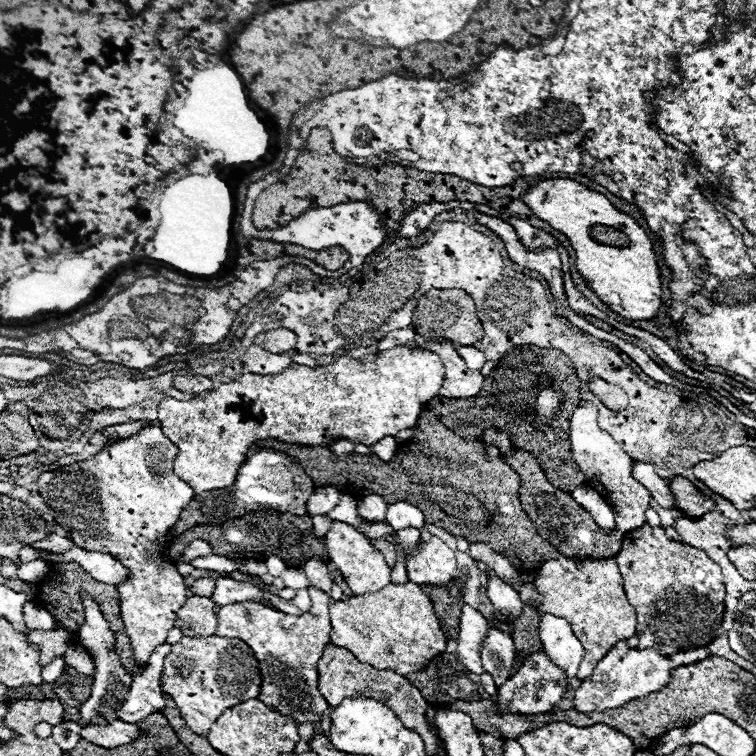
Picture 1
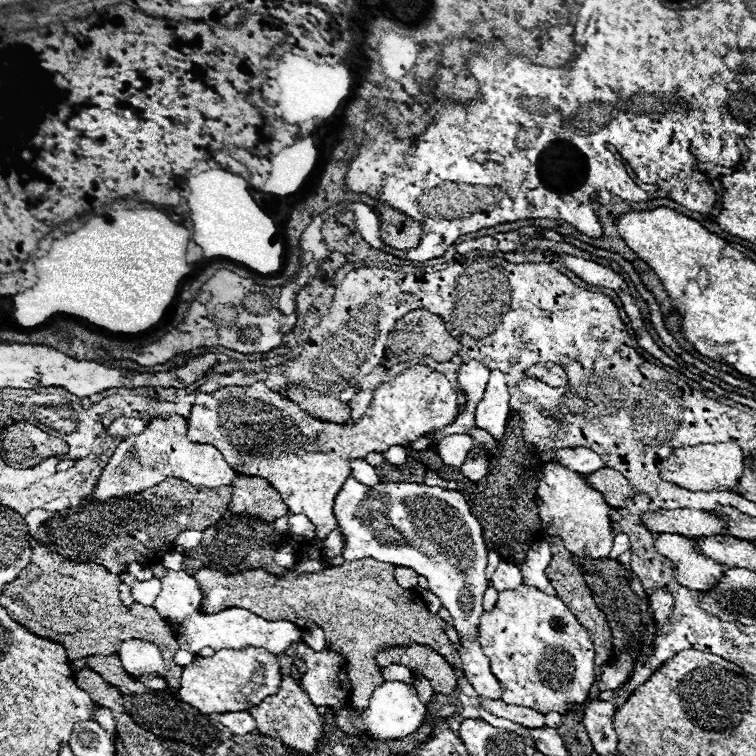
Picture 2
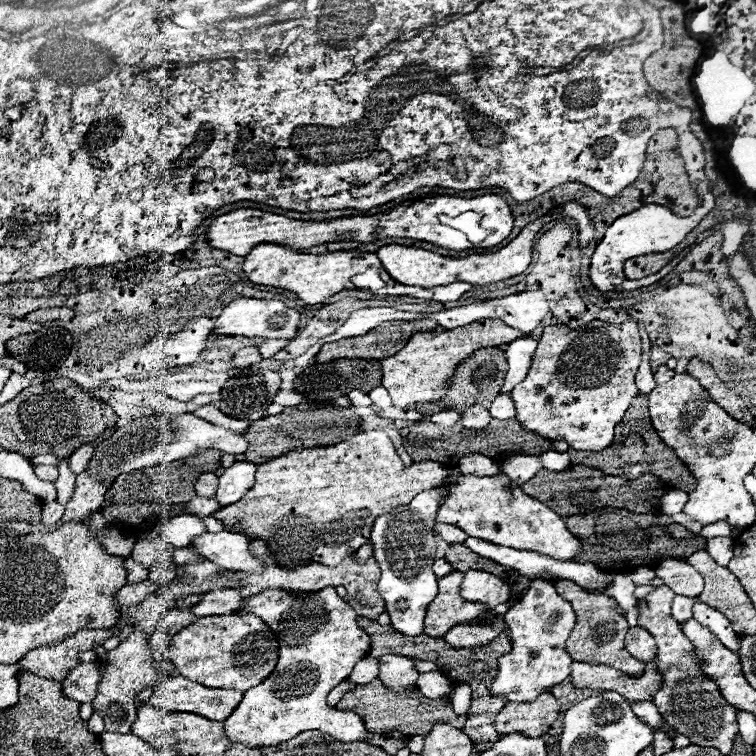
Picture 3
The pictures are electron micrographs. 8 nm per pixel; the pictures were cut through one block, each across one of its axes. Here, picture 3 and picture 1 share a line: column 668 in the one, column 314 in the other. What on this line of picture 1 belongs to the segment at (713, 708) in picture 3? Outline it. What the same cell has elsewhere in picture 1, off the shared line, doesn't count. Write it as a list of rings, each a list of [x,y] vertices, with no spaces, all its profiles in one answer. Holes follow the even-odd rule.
[[[310,588],[310,598],[312,598],[312,614],[302,614],[302,616],[290,616],[254,602],[220,606],[216,634],[228,638],[240,638],[254,650],[262,674],[262,686],[258,694],[260,702],[276,708],[280,714],[292,718],[296,724],[310,722],[316,726],[322,722],[324,712],[330,708],[330,704],[318,690],[318,674],[316,674],[316,664],[322,656],[322,650],[330,642],[330,614],[328,614],[328,594]]]

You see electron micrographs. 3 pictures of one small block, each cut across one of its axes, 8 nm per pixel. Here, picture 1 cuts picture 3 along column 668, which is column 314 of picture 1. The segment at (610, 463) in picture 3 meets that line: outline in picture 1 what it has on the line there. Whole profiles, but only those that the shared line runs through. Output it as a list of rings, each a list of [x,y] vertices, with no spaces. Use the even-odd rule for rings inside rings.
[[[424,410],[416,424],[420,426],[420,434],[402,442],[398,456],[388,464],[366,454],[336,458],[332,450],[322,446],[296,446],[278,440],[260,440],[258,446],[280,450],[296,458],[316,486],[332,484],[354,498],[380,494],[388,504],[404,500],[422,510],[426,524],[444,528],[468,542],[488,544],[506,556],[518,572],[538,572],[546,560],[558,558],[556,548],[534,530],[534,524],[526,516],[518,498],[520,476],[502,458],[488,460],[484,442],[460,438],[430,410]]]

